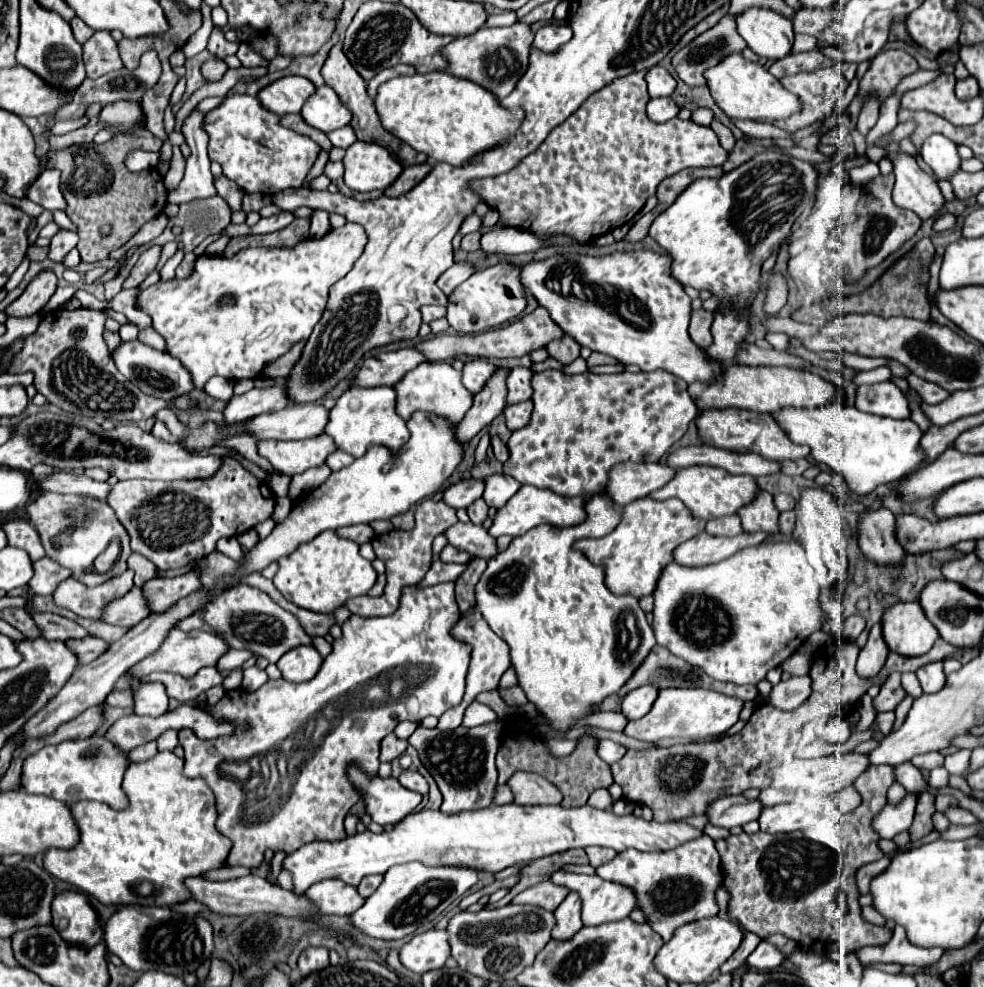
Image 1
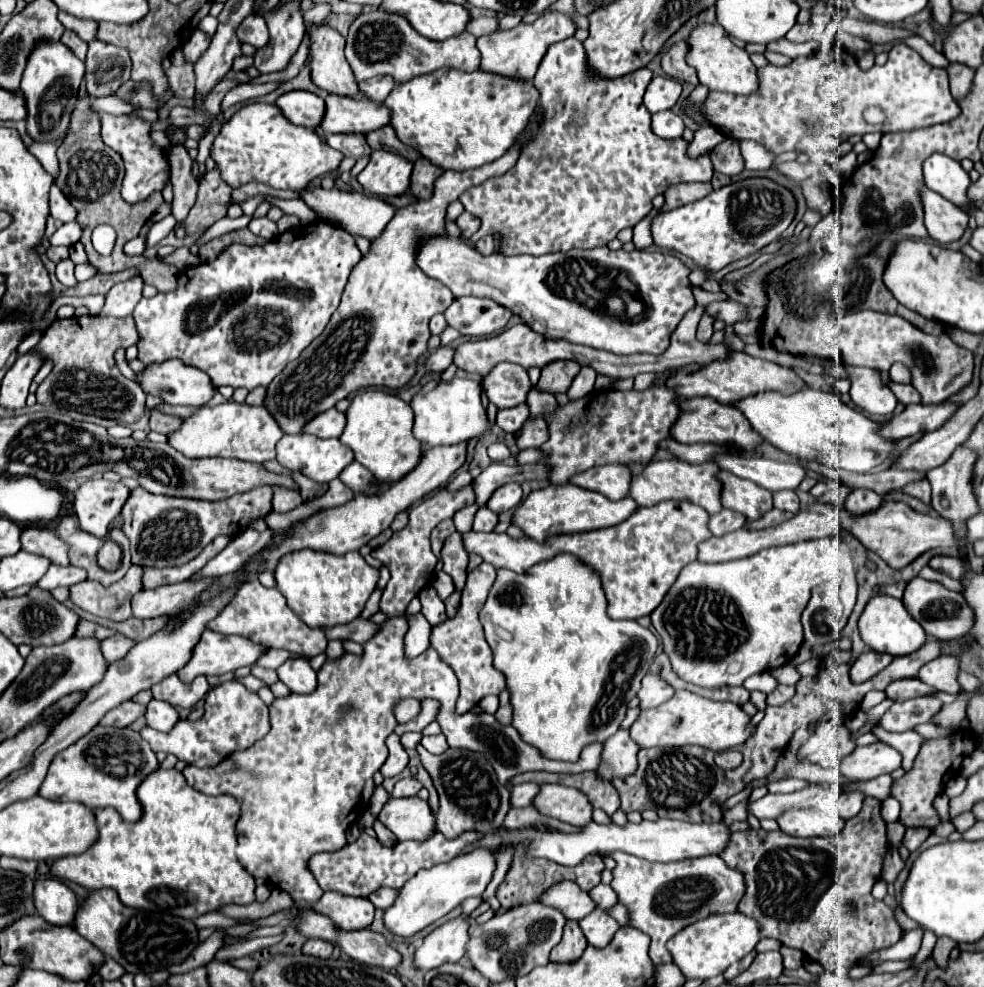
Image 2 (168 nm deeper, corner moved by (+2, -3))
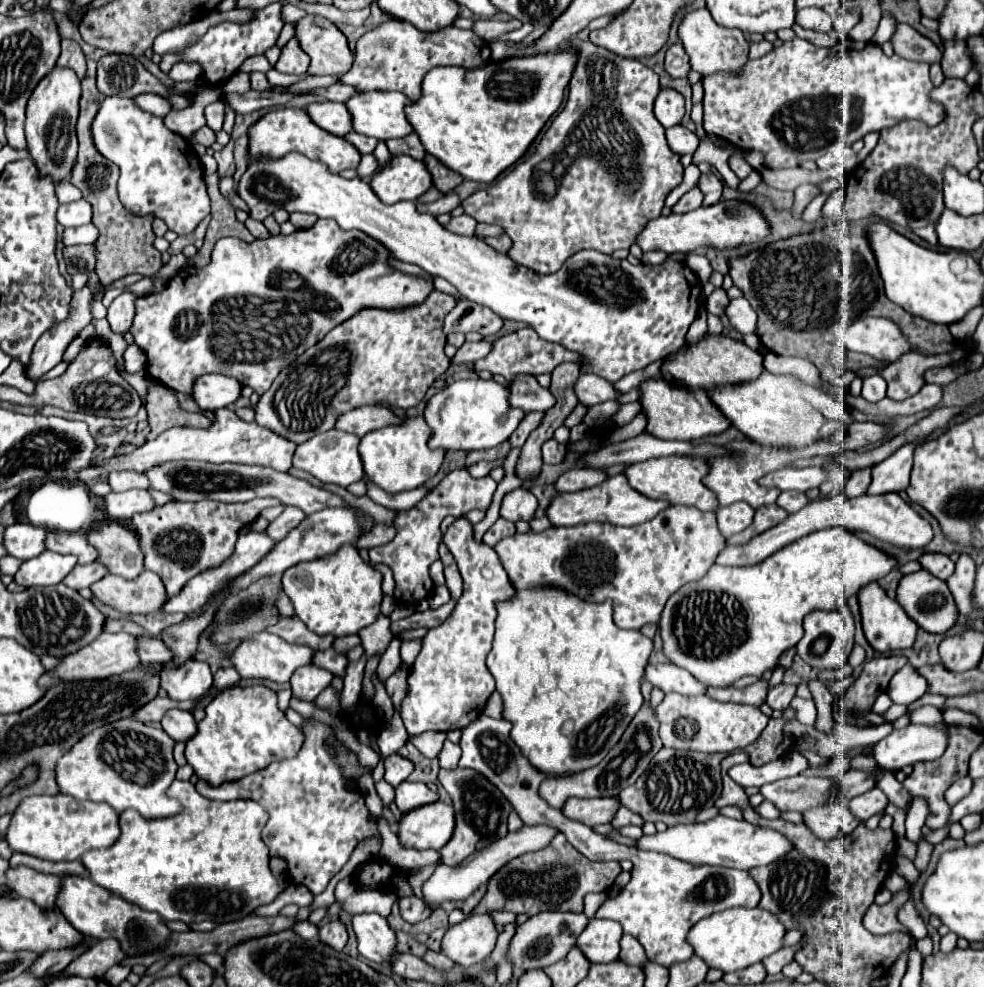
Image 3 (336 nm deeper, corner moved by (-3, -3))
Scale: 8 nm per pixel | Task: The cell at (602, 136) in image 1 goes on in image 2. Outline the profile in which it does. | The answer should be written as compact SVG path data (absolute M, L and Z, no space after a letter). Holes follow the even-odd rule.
M569 37L565 41L559 41L559 43L553 43L547 51L547 55L543 57L541 65L539 65L539 71L537 75L533 77L533 83L535 87L539 89L541 93L541 107L545 109L545 121L541 123L539 131L535 133L535 137L523 147L517 163L513 169L509 169L507 173L499 175L499 177L491 177L487 179L485 183L477 185L477 187L471 187L467 189L459 201L465 205L465 211L469 211L471 215L479 217L481 219L481 227L479 231L471 237L471 243L475 243L477 239L481 239L483 235L489 235L489 233L499 233L501 235L501 241L499 241L499 251L503 255L547 255L547 253L557 253L557 251L569 251L569 249L593 249L593 247L605 247L611 239L617 237L617 233L625 227L635 227L641 219L645 219L649 215L649 211L653 209L653 197L659 195L659 193L665 193L667 187L671 185L677 185L677 183L705 183L705 181L711 181L711 175L713 175L713 167L711 167L711 161L707 157L697 157L697 159L689 159L685 155L687 151L687 141L685 139L661 139L657 137L653 131L651 131L651 113L643 107L643 93L651 81L653 73L647 69L647 67L641 67L625 77L615 77L615 79L607 79L607 77L601 77L597 75L595 71L589 69L587 65L587 57L585 57L585 47L581 41L577 41L575 37Z

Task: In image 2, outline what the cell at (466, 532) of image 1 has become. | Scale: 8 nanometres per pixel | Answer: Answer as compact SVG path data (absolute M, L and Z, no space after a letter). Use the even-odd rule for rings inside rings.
M661 501L653 507L639 507L627 521L605 527L605 529L595 529L595 531L583 531L583 533L569 533L569 535L551 535L543 543L521 537L513 539L507 533L475 533L469 531L463 535L465 539L465 549L469 553L477 553L483 557L483 561L491 563L495 569L509 569L515 573L525 573L529 567L541 561L549 561L559 553L571 553L575 555L581 563L589 565L595 569L595 573L601 579L601 587L607 597L607 615L613 619L639 619L645 615L651 615L653 609L663 601L665 593L673 585L673 581L679 577L681 569L689 565L691 561L697 559L697 545L701 541L707 541L711 537L707 529L709 513L693 503L687 501Z

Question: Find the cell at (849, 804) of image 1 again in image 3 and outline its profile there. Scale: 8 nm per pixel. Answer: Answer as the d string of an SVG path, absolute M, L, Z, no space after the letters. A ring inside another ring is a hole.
M874 787L874 789L870 789L870 791L866 791L866 793L858 795L858 797L854 797L854 799L850 801L850 811L852 811L852 815L854 815L856 819L866 821L866 819L870 819L872 815L884 811L886 805L888 805L886 795L884 795L880 789Z

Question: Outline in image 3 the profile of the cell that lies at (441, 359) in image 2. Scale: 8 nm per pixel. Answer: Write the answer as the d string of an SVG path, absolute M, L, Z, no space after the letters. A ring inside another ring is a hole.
M478 341L478 343L464 343L462 347L458 347L456 355L452 357L452 365L468 365L474 363L482 357L486 357L486 353L490 351L490 341Z

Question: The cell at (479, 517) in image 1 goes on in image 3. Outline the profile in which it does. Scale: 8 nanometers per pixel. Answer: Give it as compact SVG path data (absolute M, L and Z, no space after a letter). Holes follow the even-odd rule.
M498 519L486 533L484 533L484 543L494 547L494 543L498 543L502 537L508 537L508 535L514 535L516 529L514 529L514 523L506 521L506 519Z

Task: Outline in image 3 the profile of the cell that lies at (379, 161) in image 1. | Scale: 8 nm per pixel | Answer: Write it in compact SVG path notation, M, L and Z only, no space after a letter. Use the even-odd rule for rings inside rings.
M398 155L372 175L370 187L382 203L392 205L398 201L416 201L432 187L432 177L422 161Z

